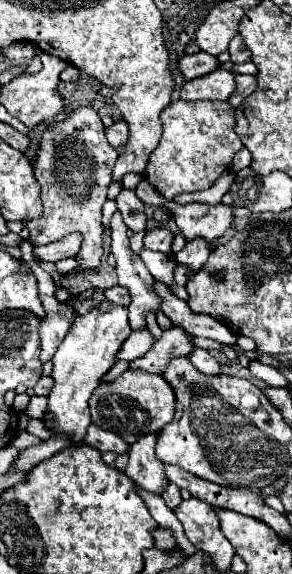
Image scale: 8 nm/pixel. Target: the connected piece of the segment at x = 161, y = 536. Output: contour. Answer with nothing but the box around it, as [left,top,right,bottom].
[153,527,175,549]

